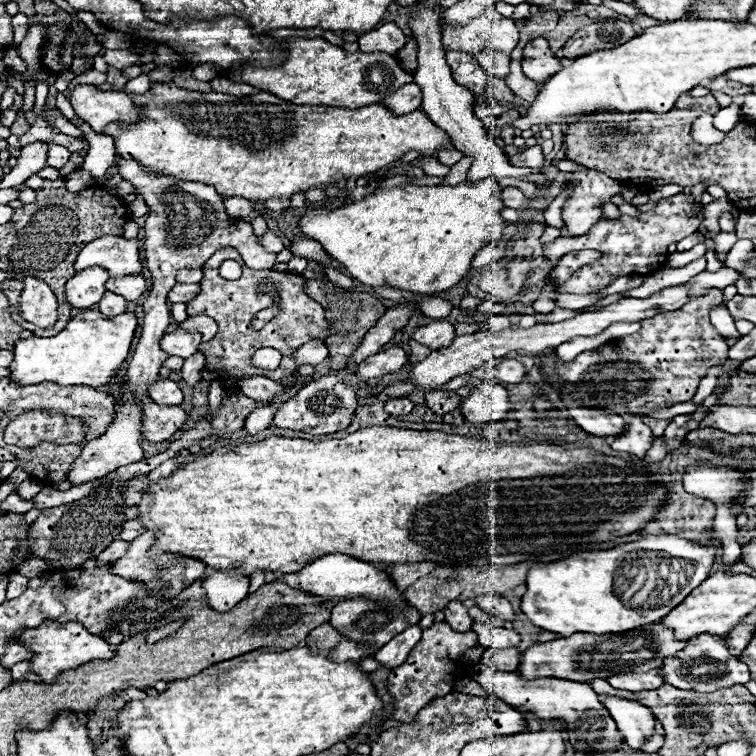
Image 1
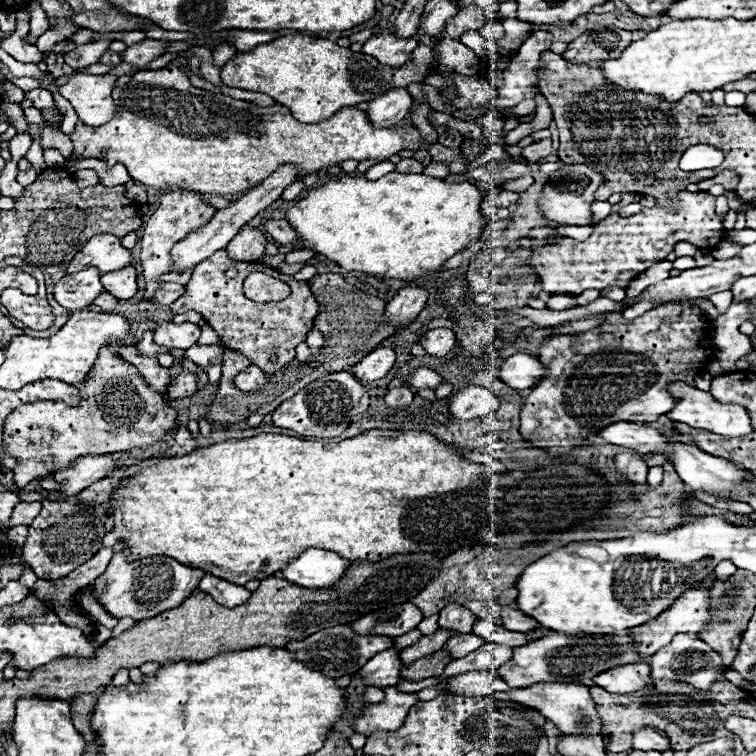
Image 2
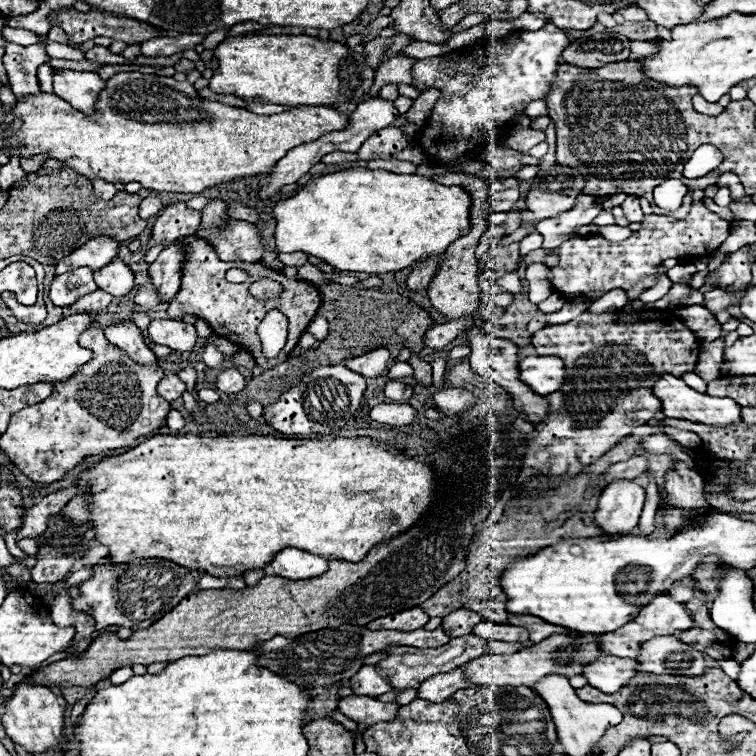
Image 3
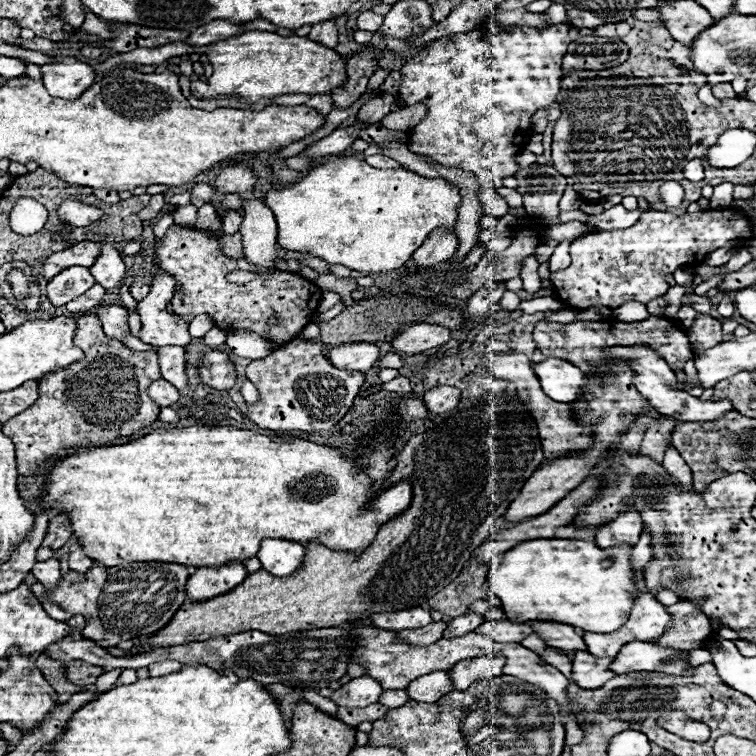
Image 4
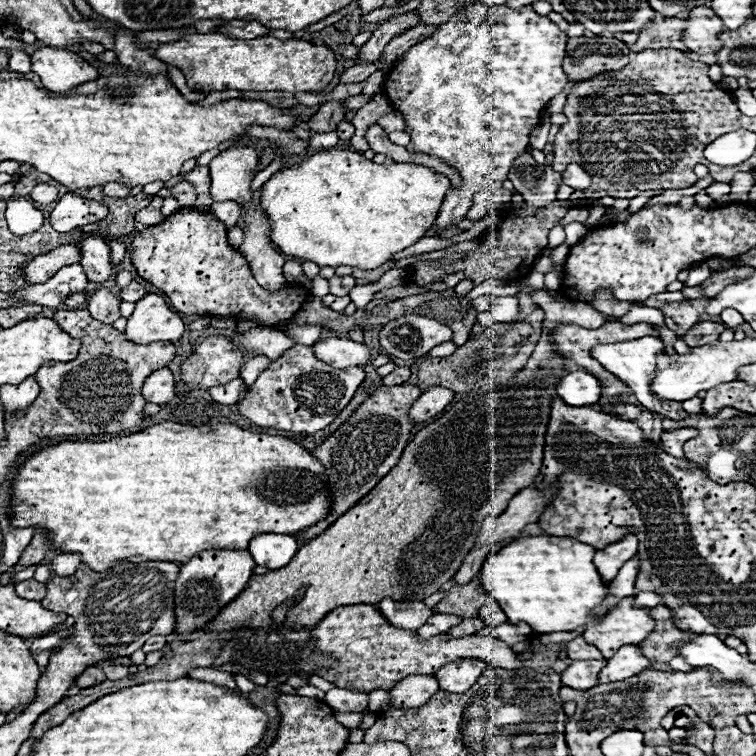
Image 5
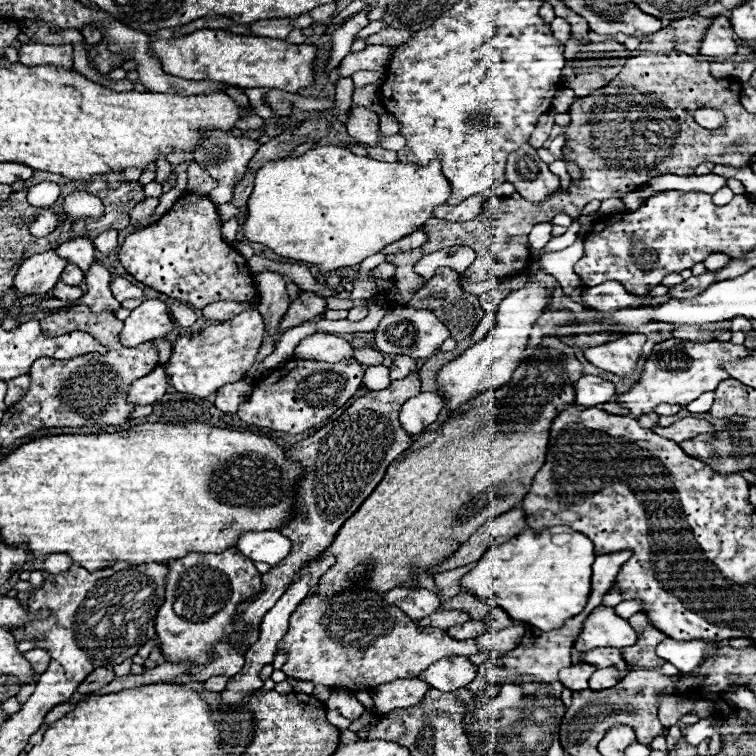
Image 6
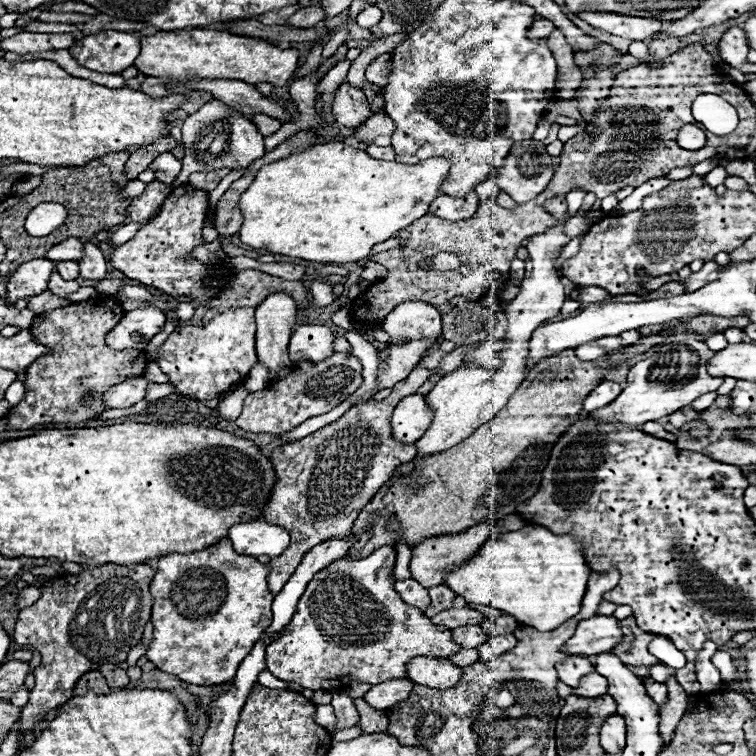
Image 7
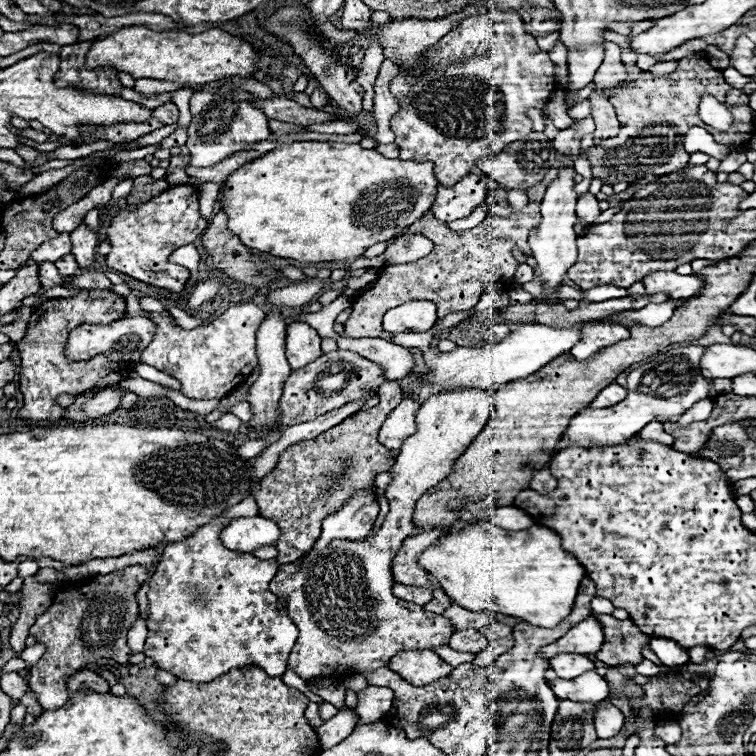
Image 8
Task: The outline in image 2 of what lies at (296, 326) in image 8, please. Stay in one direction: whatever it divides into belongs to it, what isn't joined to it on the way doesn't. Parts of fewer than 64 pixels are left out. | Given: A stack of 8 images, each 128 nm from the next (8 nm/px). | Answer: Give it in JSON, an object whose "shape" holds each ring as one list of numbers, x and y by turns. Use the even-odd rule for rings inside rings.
{"shape":[[380,346,380,348,374,348,364,360,354,364,352,374,358,380,374,382,374,380,380,380,380,378,384,378,388,374,388,370,394,366,394,360,396,360,394,350]]}

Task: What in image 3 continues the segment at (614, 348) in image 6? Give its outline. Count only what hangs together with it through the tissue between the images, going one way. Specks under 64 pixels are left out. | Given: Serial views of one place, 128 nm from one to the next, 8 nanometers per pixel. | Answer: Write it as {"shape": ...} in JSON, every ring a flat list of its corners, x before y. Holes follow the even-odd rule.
{"shape":[[662,374,662,378,654,384,652,388,654,396,662,402,662,412,668,418,680,418,680,420,690,420,690,422,700,422,708,426,738,426,742,422,740,418,740,404,736,404,730,398,712,398,708,394,700,394,694,388,690,388,682,378,676,378,672,374]]}

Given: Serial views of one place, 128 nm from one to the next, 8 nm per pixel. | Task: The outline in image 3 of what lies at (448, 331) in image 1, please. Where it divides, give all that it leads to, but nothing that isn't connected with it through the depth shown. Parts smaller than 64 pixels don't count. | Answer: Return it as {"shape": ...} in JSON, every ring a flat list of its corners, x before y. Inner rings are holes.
{"shape":[[452,320,452,322,444,322,444,324,436,324,434,328,426,330,422,340,426,348,434,348,436,352,442,352,458,334,462,334,468,328,470,320]]}

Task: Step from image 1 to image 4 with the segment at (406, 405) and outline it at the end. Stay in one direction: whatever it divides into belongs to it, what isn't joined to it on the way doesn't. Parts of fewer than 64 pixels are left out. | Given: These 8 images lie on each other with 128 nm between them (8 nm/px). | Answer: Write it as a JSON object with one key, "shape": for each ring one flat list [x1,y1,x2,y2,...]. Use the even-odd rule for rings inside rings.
{"shape":[[398,376,398,378,390,380,390,382,384,382,384,384,382,384,382,388,384,388,384,390,388,390,388,392,392,392,392,394,404,394,404,396,412,392,410,380,408,380,408,378,404,378,404,376]]}

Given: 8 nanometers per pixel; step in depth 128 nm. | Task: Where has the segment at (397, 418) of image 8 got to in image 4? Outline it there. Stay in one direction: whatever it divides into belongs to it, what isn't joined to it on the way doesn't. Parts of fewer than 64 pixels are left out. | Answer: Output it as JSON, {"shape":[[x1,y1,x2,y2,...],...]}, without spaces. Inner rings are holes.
{"shape":[[440,386,432,388,424,394,424,404,434,414,444,414,454,410,460,404,460,390,452,386]]}

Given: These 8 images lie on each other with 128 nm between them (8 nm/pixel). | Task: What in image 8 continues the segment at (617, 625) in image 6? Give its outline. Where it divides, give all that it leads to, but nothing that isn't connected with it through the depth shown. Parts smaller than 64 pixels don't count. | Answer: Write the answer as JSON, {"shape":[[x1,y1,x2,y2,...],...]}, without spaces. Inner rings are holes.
{"shape":[[588,616,574,628,570,628,560,640,554,644,548,644,540,650,544,658,552,658,562,652,574,652,574,654,596,654,600,650,600,644,604,644,604,632,600,628,600,622,594,616]]}

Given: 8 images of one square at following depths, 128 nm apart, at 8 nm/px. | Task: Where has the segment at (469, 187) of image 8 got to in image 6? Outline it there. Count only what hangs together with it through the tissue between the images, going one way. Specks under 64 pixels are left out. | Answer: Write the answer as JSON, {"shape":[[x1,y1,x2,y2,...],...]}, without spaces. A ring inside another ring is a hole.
{"shape":[[476,194,476,196,470,196,468,200,464,200,462,204,458,204,458,206,442,204,434,210,434,216,440,218,440,220,450,220,450,222,466,222,466,220,476,218,482,212,484,200,486,200,484,194]]}

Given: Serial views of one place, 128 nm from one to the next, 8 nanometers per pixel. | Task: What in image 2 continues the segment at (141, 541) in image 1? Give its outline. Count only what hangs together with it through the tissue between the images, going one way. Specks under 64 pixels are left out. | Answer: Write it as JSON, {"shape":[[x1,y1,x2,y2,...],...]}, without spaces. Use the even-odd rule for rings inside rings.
{"shape":[[128,550,116,552,106,572,92,584,92,592,98,598,98,602,106,608,108,614,116,618,130,616,134,620,146,620,162,614,164,610,176,608,198,588,200,580,206,574,200,568,198,570,188,568,178,560,166,556,150,556,150,558,128,562,126,560,128,554,130,554]]}

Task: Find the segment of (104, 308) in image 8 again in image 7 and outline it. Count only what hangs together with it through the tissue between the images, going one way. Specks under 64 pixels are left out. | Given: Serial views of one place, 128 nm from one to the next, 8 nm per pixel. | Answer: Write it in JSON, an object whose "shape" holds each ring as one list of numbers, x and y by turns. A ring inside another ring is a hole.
{"shape":[[96,296,66,308,48,310,34,318,30,330,34,338,50,348,48,356,40,356,26,370,26,396,16,404,6,420,8,430,30,430,38,424,78,424,98,420,106,410,102,394,108,388,142,376,146,372,146,354,140,349,116,351,106,346,104,338,124,316,120,302,114,296],[90,394,90,406,86,396]]}

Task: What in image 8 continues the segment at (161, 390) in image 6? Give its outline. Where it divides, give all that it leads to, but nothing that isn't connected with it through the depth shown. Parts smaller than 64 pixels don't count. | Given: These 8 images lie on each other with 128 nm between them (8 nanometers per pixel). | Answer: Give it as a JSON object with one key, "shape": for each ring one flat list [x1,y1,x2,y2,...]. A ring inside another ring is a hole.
{"shape":[[118,384,116,388,104,388,104,390,100,390,92,400,86,402,84,410,86,410,86,414,88,414,90,418,106,416,106,414,114,412,114,410,120,406,124,394,128,394,128,390,122,388,120,384]]}

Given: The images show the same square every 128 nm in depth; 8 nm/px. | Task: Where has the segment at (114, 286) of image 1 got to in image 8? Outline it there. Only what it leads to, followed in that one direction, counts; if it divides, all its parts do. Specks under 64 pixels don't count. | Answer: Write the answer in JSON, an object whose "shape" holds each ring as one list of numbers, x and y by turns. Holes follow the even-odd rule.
{"shape":[[60,234,58,238,48,240,46,244,42,244,36,252,32,252,32,260,36,264,44,262,44,260,60,260,60,256,66,256,72,252,72,242,70,242,70,234]]}

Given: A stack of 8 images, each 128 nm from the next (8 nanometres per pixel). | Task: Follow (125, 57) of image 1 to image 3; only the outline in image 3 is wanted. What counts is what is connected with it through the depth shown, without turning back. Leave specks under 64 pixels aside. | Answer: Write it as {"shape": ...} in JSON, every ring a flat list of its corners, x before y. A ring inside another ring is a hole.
{"shape":[[188,34,188,36,176,36,176,38,156,38,156,40,148,40,146,44,140,46,140,52,144,56,172,56,178,52,184,52,188,48,194,48,196,44,200,44,204,40,202,34]]}

